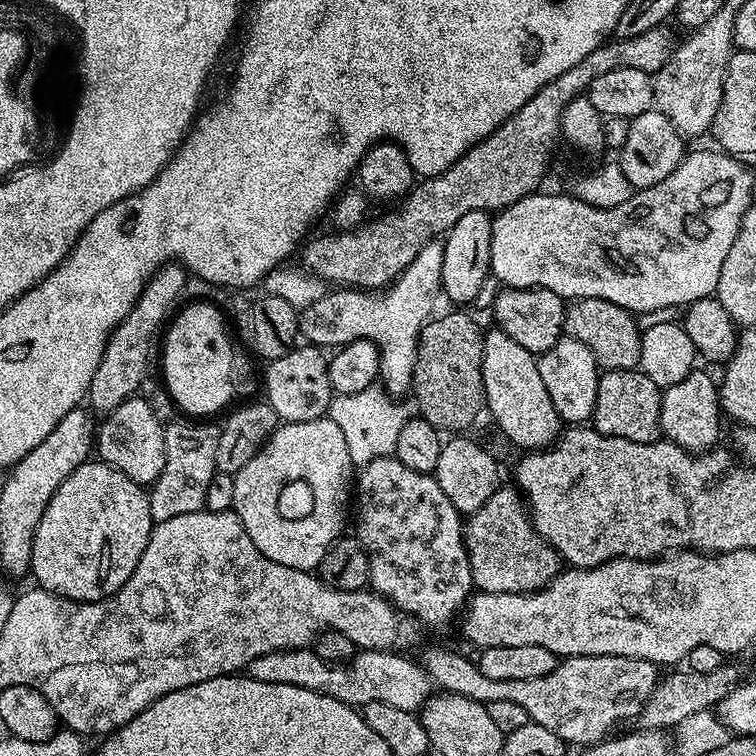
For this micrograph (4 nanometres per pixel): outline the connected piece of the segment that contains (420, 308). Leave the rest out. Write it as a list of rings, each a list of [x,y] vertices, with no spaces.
[[[439,239],[430,241],[406,266],[406,270],[391,286],[381,292],[372,290],[328,290],[324,296],[299,313],[300,336],[309,345],[319,346],[324,350],[335,350],[355,340],[369,340],[378,346],[380,351],[380,375],[383,387],[389,396],[404,398],[412,390],[412,375],[418,358],[418,346],[420,345],[420,332],[429,320],[433,319],[437,311],[436,299],[442,296],[442,262],[444,261],[444,246]]]

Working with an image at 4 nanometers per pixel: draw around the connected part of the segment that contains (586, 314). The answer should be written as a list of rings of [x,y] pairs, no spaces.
[[[594,298],[573,300],[564,309],[565,333],[578,338],[582,346],[590,346],[596,363],[604,370],[635,369],[639,365],[642,328],[636,325],[636,320],[637,317],[624,308]]]

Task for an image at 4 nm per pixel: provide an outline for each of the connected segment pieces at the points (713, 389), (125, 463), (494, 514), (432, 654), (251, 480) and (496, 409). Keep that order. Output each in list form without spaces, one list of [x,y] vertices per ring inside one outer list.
[[[693,370],[683,378],[682,382],[677,382],[669,388],[663,389],[660,394],[660,431],[667,439],[674,441],[678,446],[682,446],[688,452],[702,453],[711,452],[713,448],[721,443],[720,440],[720,420],[722,421],[722,409],[720,407],[720,390],[717,381],[712,381],[712,376],[708,372],[700,372],[700,370]]]
[[[140,394],[131,396],[129,400],[122,402],[122,406],[107,413],[101,419],[104,421],[99,421],[94,452],[103,463],[126,474],[126,478],[130,478],[135,484],[151,486],[156,483],[158,474],[162,474],[166,466],[166,442],[162,419],[152,409],[151,402],[142,397]]]
[[[512,486],[497,487],[488,501],[477,512],[471,513],[464,525],[464,544],[468,548],[473,585],[482,592],[537,592],[562,571],[559,554],[536,532],[523,495]]]
[[[446,648],[426,649],[422,667],[441,693],[487,705],[490,702],[514,702],[526,710],[531,723],[554,730],[554,734],[569,746],[599,744],[613,731],[611,728],[615,724],[635,721],[658,683],[657,665],[621,656],[569,656],[561,659],[556,668],[542,678],[510,682],[486,678],[475,659],[467,660],[462,653],[450,652]]]
[[[327,418],[310,422],[294,422],[293,424],[281,423],[260,452],[254,454],[254,458],[250,458],[250,462],[246,462],[246,466],[242,466],[242,470],[238,470],[234,475],[236,481],[234,482],[234,502],[231,511],[236,512],[242,526],[246,526],[246,534],[250,534],[250,542],[254,542],[254,546],[258,546],[258,550],[262,550],[262,554],[266,554],[266,558],[270,558],[270,562],[278,562],[282,566],[290,566],[294,570],[303,572],[319,569],[328,547],[335,540],[339,540],[345,531],[344,507],[347,506],[348,500],[350,504],[350,497],[354,492],[354,465],[350,458],[350,450],[346,450],[346,437],[342,434],[342,430],[338,430],[338,426],[334,426],[334,422]]]
[[[499,330],[484,333],[482,354],[482,378],[484,379],[484,402],[492,411],[496,424],[517,444],[520,450],[543,450],[559,437],[562,421],[546,394],[542,374],[538,374],[537,357],[526,346],[518,346],[510,334]]]

